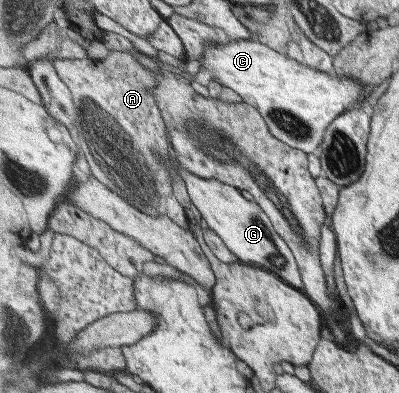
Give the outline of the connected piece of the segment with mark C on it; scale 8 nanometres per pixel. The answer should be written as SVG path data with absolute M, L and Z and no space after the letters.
M231 40L230 43L214 45L206 49L207 54L201 62L199 72L187 77L201 85L210 85L210 81L229 87L242 97L242 101L257 107L269 124L270 131L290 147L315 154L325 140L326 130L332 122L352 107L358 107L360 102L371 93L372 87L362 86L353 76L332 74L320 71L312 66L303 65L287 55L282 55L268 45L256 40Z

